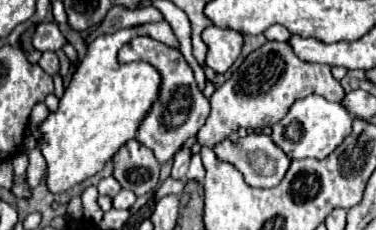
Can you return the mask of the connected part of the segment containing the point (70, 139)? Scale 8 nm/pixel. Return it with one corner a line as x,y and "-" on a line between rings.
167,21
119,29
113,35
99,35
87,47
87,55
71,73
59,109
49,113
49,117
37,125
37,143
47,163
45,183
51,193
63,193
99,173
119,147
137,135
139,121
157,99
161,77
153,65
143,61
121,65
117,61
117,51
135,35
149,35
165,45
179,47

